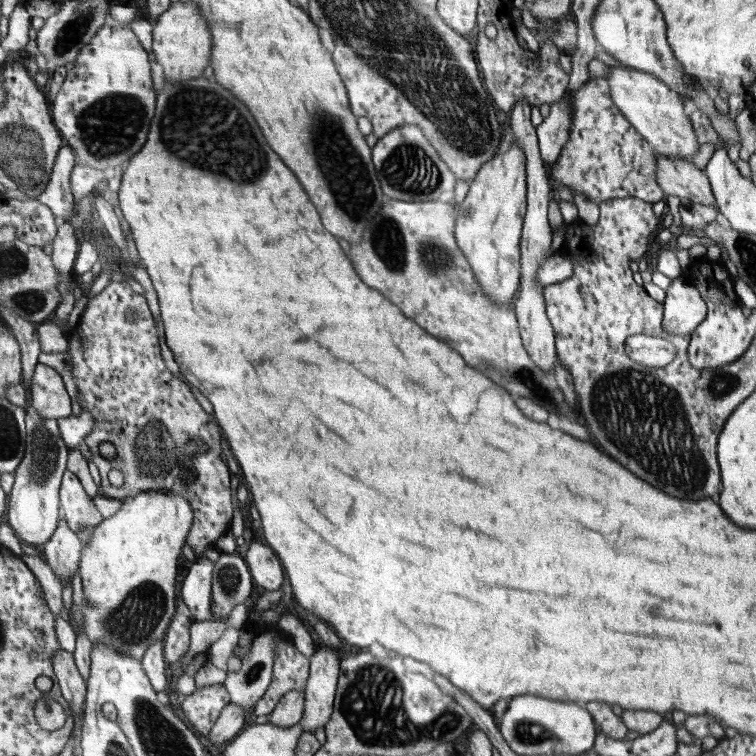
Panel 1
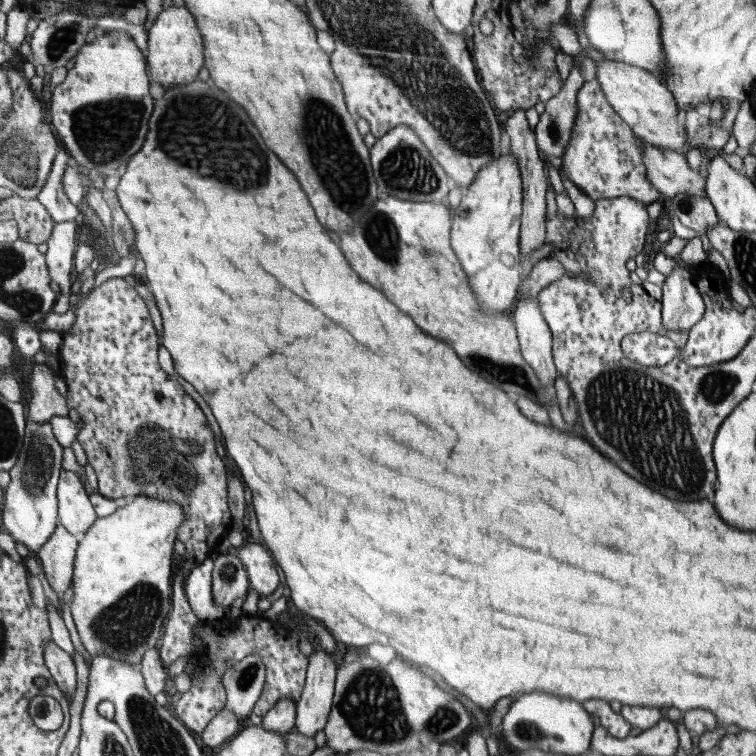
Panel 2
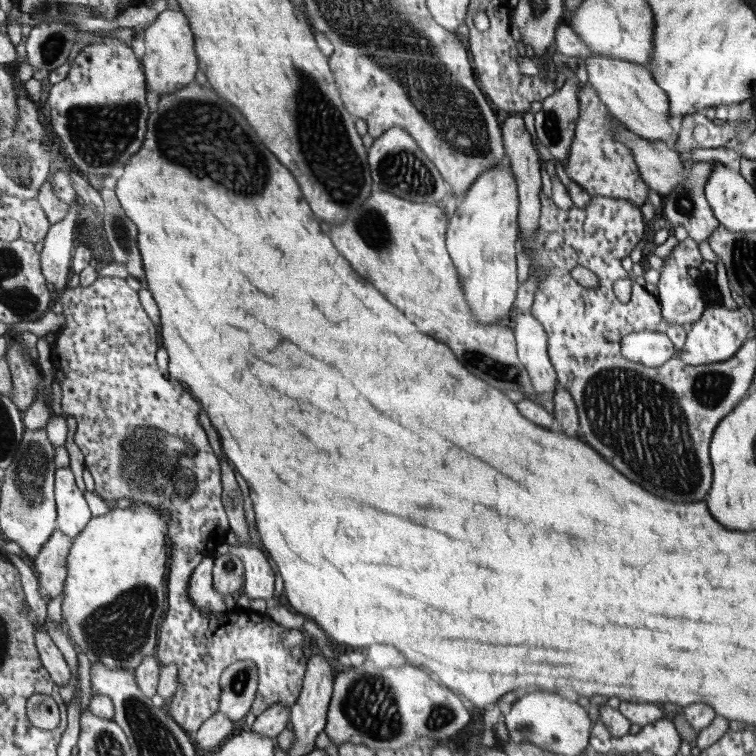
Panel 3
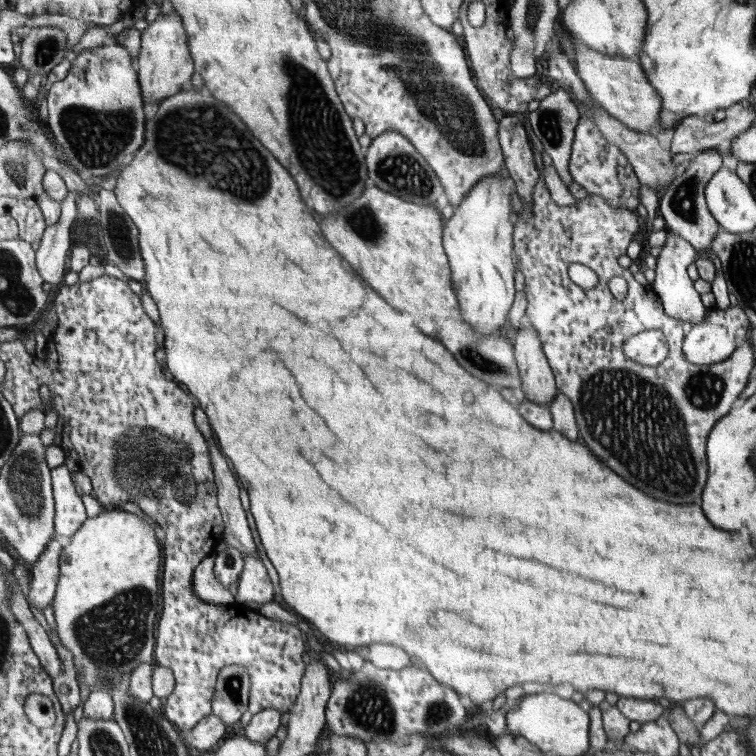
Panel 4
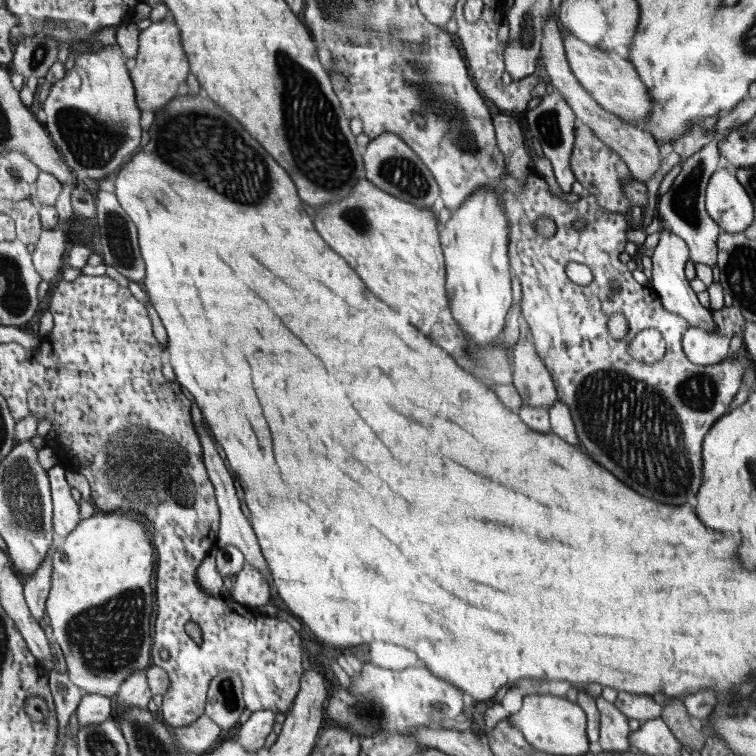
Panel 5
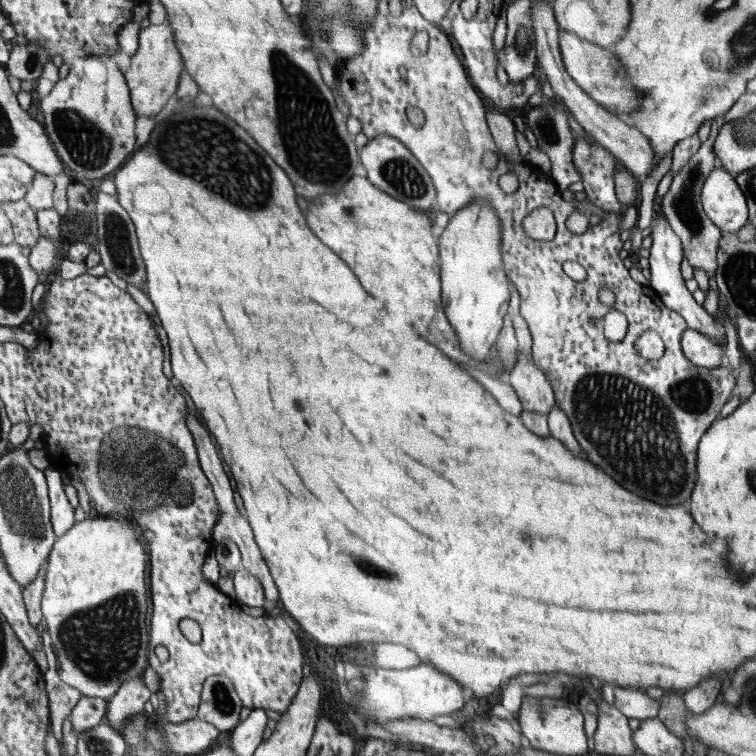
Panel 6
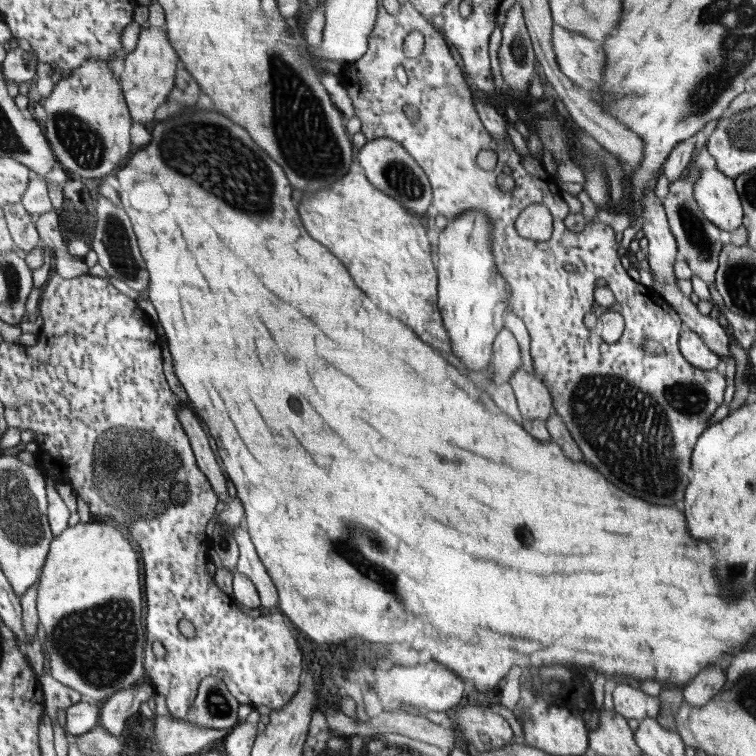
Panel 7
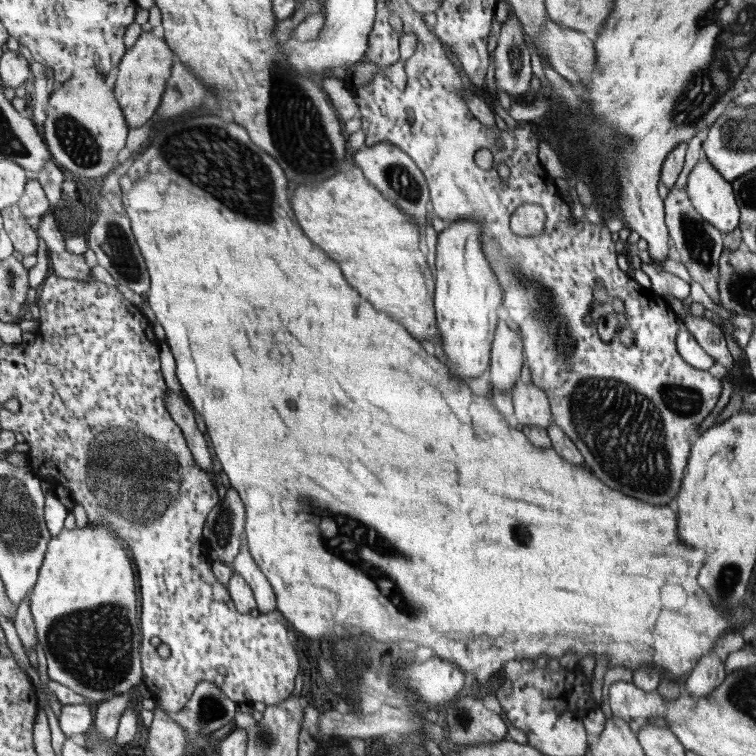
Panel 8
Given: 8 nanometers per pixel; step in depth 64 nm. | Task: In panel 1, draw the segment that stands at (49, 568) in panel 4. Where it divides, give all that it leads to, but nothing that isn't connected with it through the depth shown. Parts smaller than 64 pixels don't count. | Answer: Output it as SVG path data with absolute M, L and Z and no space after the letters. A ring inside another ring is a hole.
M60 519L56 533L39 549L43 553L42 558L65 586L78 570L83 547L83 542L70 530L66 520Z

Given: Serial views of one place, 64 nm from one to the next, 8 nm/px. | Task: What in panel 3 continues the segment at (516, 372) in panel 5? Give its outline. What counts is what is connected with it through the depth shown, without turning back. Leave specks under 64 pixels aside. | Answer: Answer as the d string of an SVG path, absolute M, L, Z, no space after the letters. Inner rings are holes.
M530 309L513 315L511 320L517 337L517 353L533 380L535 394L555 392L557 371L549 357L549 335Z

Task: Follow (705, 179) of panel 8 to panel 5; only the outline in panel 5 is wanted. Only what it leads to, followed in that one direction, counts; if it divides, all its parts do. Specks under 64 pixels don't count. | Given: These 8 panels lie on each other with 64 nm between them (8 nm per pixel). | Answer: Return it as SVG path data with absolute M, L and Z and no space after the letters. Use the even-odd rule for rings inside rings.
M727 168L716 169L710 177L705 190L705 209L718 223L721 230L730 234L743 233L755 220L752 199L746 189L740 184L735 173Z

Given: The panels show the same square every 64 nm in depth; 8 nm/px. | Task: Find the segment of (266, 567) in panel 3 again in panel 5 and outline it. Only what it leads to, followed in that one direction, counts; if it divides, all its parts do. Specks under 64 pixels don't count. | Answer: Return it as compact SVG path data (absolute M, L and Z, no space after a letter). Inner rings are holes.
M245 563L243 569L235 575L233 587L231 598L242 605L258 608L272 600L273 592L265 574L250 563Z

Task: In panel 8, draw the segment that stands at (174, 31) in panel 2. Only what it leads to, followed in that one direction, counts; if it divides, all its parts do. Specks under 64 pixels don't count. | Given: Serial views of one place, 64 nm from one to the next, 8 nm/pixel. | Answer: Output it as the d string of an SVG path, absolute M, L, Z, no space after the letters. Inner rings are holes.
M142 31L136 44L126 51L125 57L121 58L113 89L130 129L137 129L151 122L161 105L161 98L165 94L176 60L172 48L168 46L162 35L154 31Z

